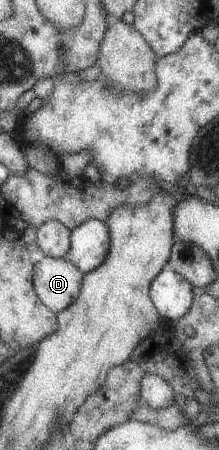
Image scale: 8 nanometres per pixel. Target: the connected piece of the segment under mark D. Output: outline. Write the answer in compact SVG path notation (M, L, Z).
M42 255L34 259L33 290L51 312L58 313L73 304L79 296L81 278L81 270L69 260Z

